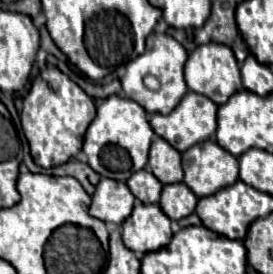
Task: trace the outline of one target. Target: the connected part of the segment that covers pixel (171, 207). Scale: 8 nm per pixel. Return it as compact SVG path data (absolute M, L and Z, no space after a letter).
M173 183L163 187L159 207L169 219L179 221L191 215L195 211L195 205L197 205L197 197L185 183Z

